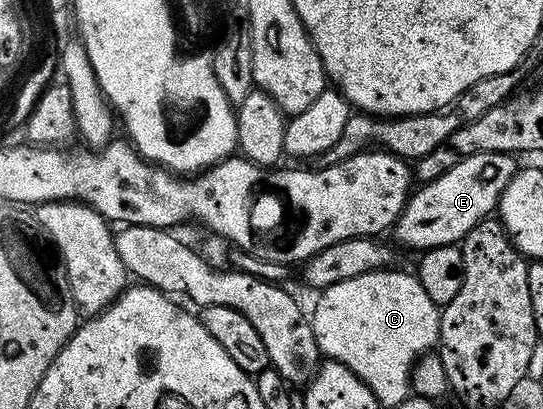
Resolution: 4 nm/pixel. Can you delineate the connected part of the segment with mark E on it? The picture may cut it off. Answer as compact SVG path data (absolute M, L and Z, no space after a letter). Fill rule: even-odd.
M479 152L461 157L446 172L441 171L423 183L426 185L420 190L415 189L409 195L403 211L393 224L393 241L417 252L442 245L457 245L478 222L487 219L497 209L501 194L518 170L515 160L511 153L506 152Z

